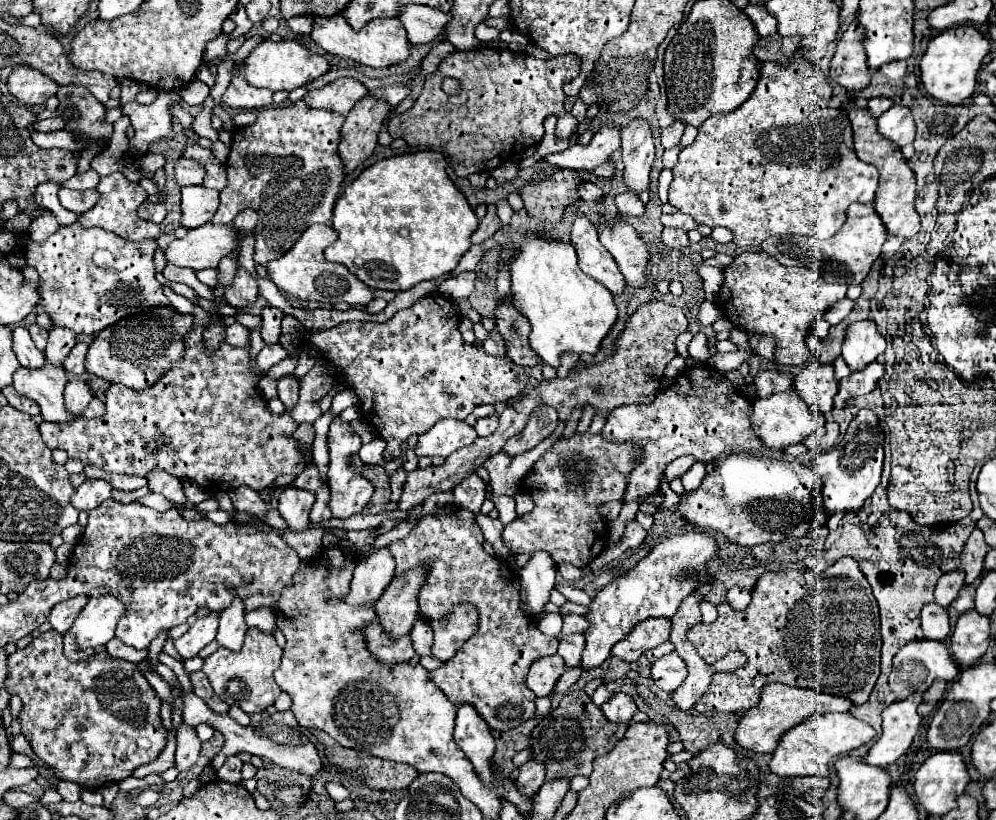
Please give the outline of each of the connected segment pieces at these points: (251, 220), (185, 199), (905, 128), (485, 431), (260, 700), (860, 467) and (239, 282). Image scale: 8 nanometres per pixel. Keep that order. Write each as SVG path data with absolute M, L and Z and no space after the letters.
M243 209L243 211L235 217L235 221L233 221L235 229L237 229L241 235L253 233L255 223L257 223L257 211L255 211L255 209Z
M203 185L181 187L181 225L195 229L209 223L219 207L219 191Z
M893 105L889 111L885 111L879 117L877 129L885 139L897 143L899 147L909 145L915 139L915 119L903 105Z
M491 415L491 417L485 417L485 419L477 419L475 431L477 431L479 435L491 435L491 433L497 429L497 425L499 425L497 415Z
M249 629L241 651L235 653L231 649L219 647L213 655L209 655L205 659L203 673L209 677L213 691L225 703L237 705L245 713L253 715L253 713L259 713L259 711L267 709L269 705L273 705L277 695L281 693L281 689L277 687L277 683L273 679L273 673L279 667L281 657L283 657L283 649L277 645L277 641L271 633L263 633L259 629Z
M861 409L849 423L845 449L831 449L817 457L815 471L823 479L822 497L829 515L839 511L857 511L873 495L881 481L883 471L883 429L879 427L879 417L871 409Z
M243 267L237 269L233 283L229 287L225 287L225 293L223 293L227 303L233 307L239 307L239 309L253 303L257 299L257 295L259 295L259 289L257 289L255 277L249 271L245 271Z

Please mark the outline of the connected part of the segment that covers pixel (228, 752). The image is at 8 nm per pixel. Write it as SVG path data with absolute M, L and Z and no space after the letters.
M143 661L143 663L139 665L139 669L141 669L141 673L145 673L145 671L157 673L163 681L169 683L169 687L175 687L175 689L181 691L183 720L187 725L197 727L197 725L205 723L205 725L213 727L215 731L221 731L221 733L223 733L225 745L223 745L223 749L215 755L215 759L211 761L211 769L213 769L213 771L219 771L219 769L223 767L223 763L225 763L227 757L233 757L233 755L237 755L237 753L241 753L241 751L247 751L247 753L259 755L259 757L267 757L269 761L273 761L275 765L279 765L279 767L283 767L283 769L299 771L299 773L309 775L309 777L315 777L315 775L321 771L321 759L319 759L319 755L317 755L317 749L315 749L315 745L311 743L309 733L295 721L295 715L293 715L291 711L281 711L281 713L277 711L275 715L265 717L265 721L259 723L259 731L257 731L253 725L241 727L241 725L235 723L227 713L221 715L221 713L211 711L209 705L207 705L203 699L199 699L195 693L185 693L185 691L181 689L181 683L179 683L179 679L175 677L175 673L173 673L169 667L165 667L163 663Z

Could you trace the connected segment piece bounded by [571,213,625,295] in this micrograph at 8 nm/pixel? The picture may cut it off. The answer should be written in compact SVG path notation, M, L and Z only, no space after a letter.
M583 213L575 215L571 241L579 255L579 267L587 275L591 275L599 283L603 283L613 295L621 295L625 281L621 279L621 275L617 271L617 263L613 261L611 253L605 251L605 247L599 243L599 235L597 235L595 227L587 221L587 217Z

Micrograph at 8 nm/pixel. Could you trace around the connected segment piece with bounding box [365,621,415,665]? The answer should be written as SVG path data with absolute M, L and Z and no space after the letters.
M377 621L365 627L365 641L367 641L367 647L373 651L373 655L377 657L377 661L385 665L403 663L415 655L409 635L403 635L397 641L393 641Z

